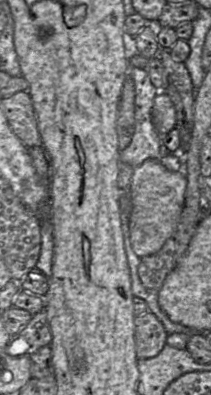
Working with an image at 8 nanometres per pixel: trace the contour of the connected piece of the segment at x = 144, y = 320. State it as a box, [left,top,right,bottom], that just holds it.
[135,311,168,359]

